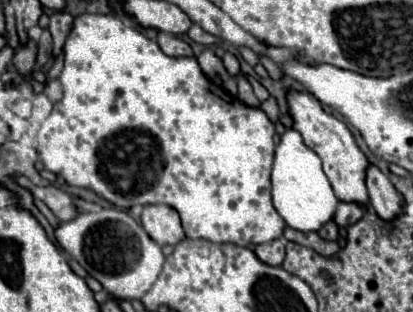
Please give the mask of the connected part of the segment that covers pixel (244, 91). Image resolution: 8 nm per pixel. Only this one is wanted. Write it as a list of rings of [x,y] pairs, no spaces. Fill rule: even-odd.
[[[238,74],[236,80],[238,80],[238,98],[240,98],[242,102],[250,104],[250,106],[258,106],[260,102],[256,100],[256,96],[254,96],[254,92],[252,92],[252,86],[250,86],[248,78],[246,78],[244,74]]]

